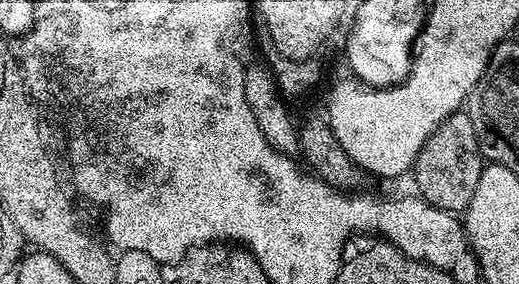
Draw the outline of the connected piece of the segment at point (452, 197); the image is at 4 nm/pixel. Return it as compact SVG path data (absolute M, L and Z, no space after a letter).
M458 112L452 114L447 120L443 120L443 124L439 124L439 128L435 128L435 132L429 137L427 144L423 144L413 165L411 179L413 178L414 184L417 185L416 193L423 201L440 210L448 210L450 214L457 216L469 207L471 196L475 196L475 187L479 185L482 165L479 140L475 136L475 124L471 124L468 113Z

